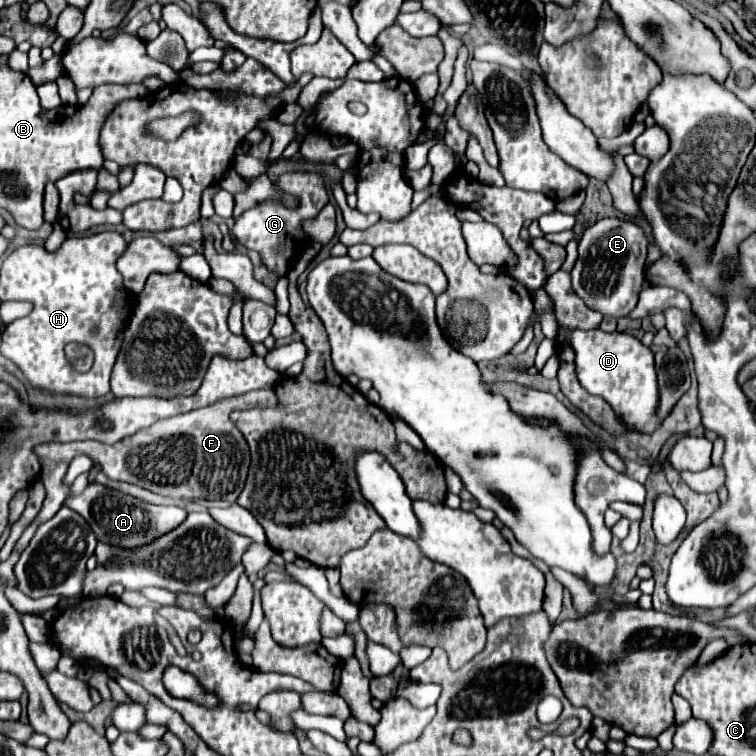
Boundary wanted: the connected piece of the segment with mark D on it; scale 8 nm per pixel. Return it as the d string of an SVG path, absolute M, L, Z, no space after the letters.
M574 330L568 334L570 344L576 352L576 372L580 384L594 396L602 396L612 410L636 432L640 434L652 434L662 420L656 416L658 406L658 386L656 386L656 372L654 372L654 354L650 348L646 348L638 338L624 334L624 332L602 332L602 330Z

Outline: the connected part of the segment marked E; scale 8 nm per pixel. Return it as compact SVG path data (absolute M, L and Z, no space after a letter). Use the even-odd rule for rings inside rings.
M602 218L586 228L578 242L578 260L570 272L574 292L584 304L604 316L622 318L634 310L638 294L644 288L644 262L648 238L644 230L620 218Z

